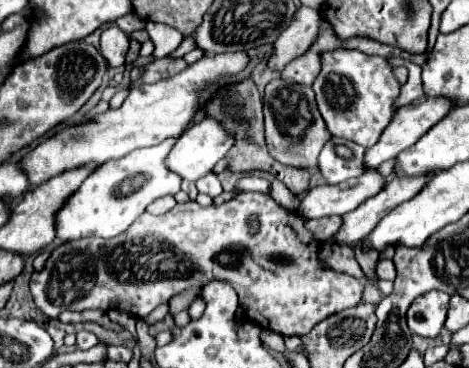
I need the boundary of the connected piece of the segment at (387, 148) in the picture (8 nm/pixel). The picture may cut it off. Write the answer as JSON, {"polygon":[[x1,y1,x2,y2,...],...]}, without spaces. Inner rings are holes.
{"polygon":[[420,97,418,101,412,101,410,105,406,107,400,107,392,121,388,123,388,129,384,129,384,133,380,135,380,141,372,147,372,149,366,149,366,155,364,155,364,171,368,169,378,169,384,161,388,159,396,159,398,153,410,145,414,145,432,125,436,125,448,111,450,111,450,101,444,99,444,97]]}

